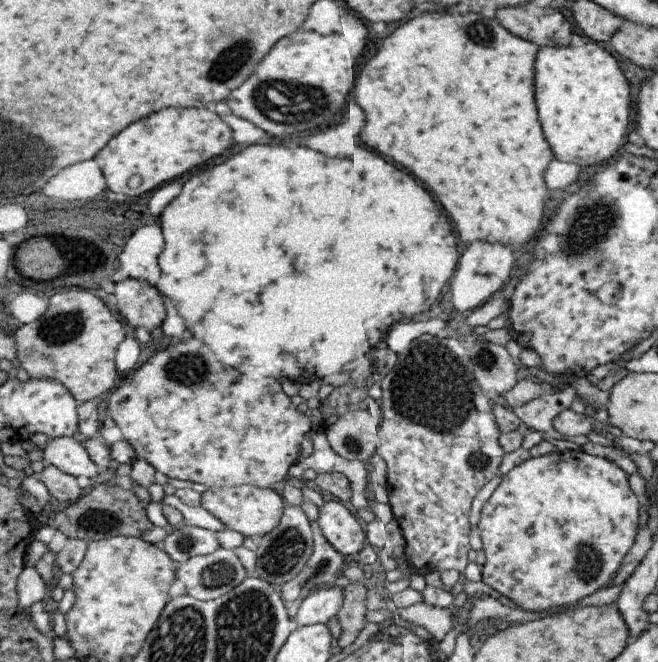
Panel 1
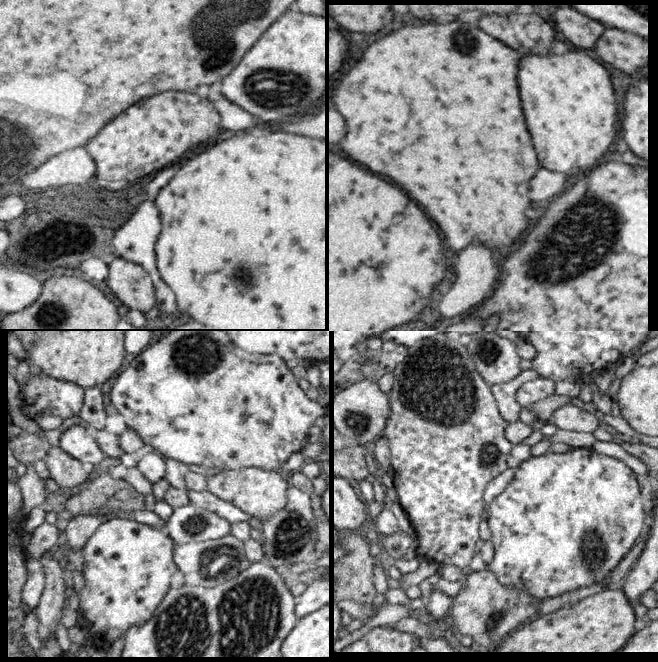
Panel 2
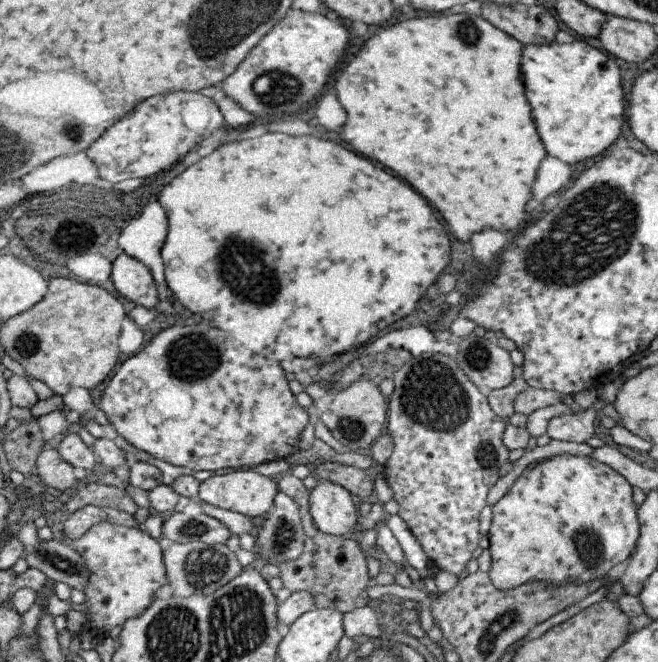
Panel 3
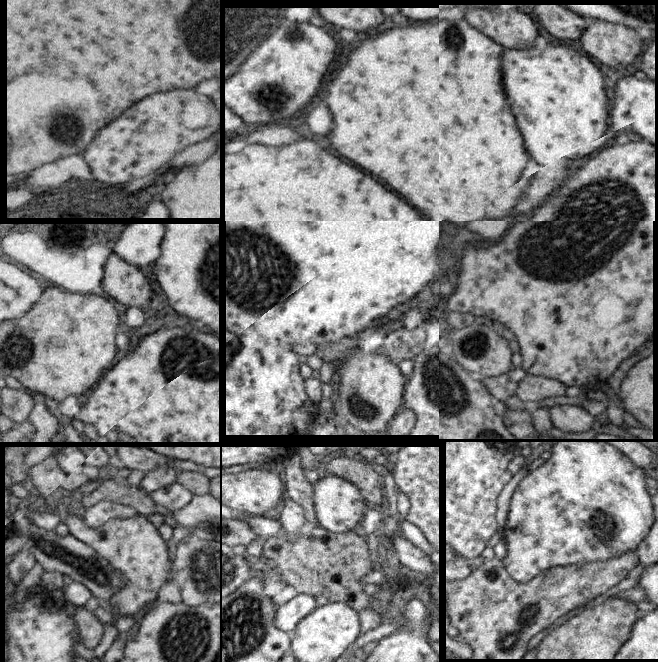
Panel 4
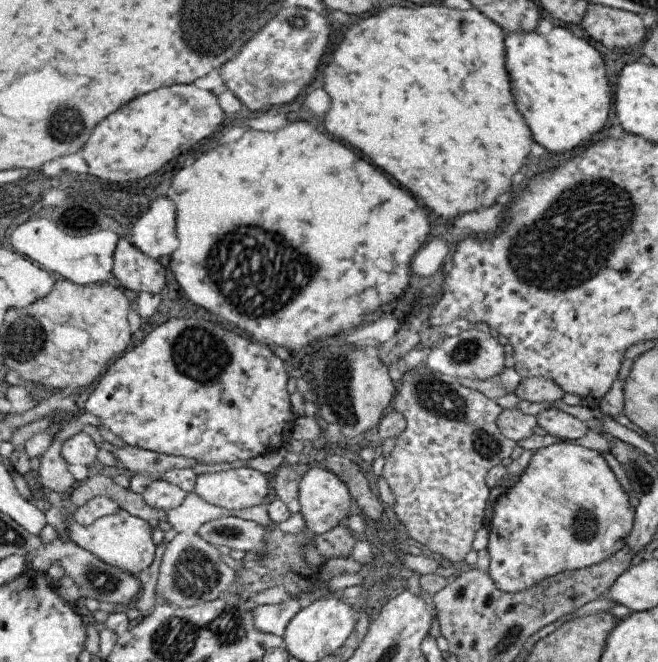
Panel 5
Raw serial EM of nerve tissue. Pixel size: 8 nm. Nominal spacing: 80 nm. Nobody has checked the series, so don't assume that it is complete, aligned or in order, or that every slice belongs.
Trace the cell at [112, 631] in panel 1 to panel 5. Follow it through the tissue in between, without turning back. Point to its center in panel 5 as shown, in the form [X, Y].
[121, 540]

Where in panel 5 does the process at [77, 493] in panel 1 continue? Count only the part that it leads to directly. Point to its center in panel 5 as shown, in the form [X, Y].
[55, 474]

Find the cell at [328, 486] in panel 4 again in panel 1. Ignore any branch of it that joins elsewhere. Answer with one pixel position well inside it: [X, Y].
[344, 534]

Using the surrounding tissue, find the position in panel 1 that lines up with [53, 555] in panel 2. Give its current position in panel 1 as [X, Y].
[46, 569]

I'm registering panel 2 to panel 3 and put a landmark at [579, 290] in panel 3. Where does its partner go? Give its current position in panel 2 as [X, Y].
[568, 295]

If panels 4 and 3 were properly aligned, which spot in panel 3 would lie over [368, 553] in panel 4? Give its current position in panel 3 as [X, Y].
[358, 553]

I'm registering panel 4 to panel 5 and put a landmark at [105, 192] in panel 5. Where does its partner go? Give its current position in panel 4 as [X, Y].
[103, 194]

